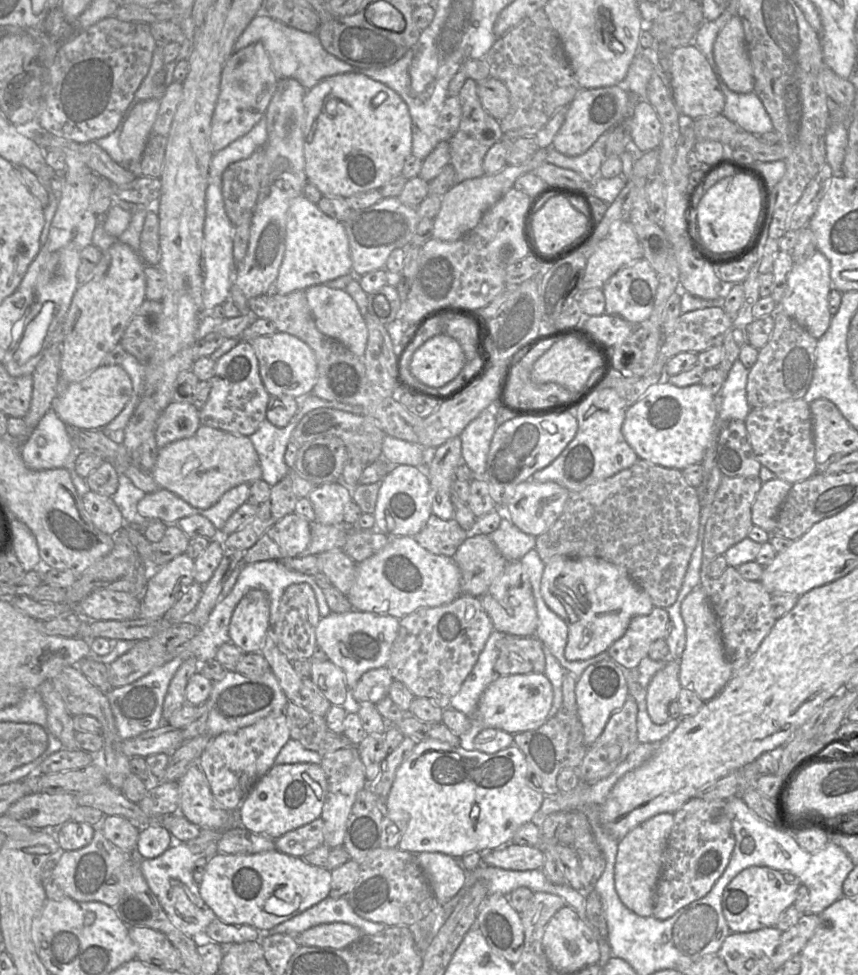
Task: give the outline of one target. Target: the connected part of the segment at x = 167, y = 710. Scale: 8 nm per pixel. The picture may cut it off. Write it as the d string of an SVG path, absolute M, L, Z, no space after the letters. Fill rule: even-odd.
M194 657L187 658L174 674L163 702L162 723L167 723L171 715L187 703L185 690L191 676L197 673L196 662Z

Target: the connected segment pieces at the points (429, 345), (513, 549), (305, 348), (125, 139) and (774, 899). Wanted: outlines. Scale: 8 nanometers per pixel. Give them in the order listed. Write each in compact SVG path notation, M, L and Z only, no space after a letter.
M441 334L427 340L414 352L410 371L419 382L429 386L422 388L435 389L456 378L464 365L466 357L459 342L451 336Z
M502 517L499 527L488 536L507 561L520 560L527 552L535 549L536 536L522 532L505 517Z
M284 332L259 336L249 342L256 354L259 373L266 391L271 396L293 398L309 395L317 380L317 362L312 349L299 338Z
M148 99L139 102L125 120L119 146L127 162L140 162L157 117L159 101Z
M751 866L736 875L726 886L722 910L731 932L745 933L775 927L781 914L797 898L797 885L785 881L781 871L766 866Z

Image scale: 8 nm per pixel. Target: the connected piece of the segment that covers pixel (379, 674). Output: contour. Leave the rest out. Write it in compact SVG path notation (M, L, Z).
M380 667L365 672L350 692L354 699L359 702L376 704L388 696L389 687L394 681L386 667Z

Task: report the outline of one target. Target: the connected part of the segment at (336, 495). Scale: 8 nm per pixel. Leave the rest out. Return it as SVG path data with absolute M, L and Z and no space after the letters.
M342 481L320 485L309 493L307 499L314 507L316 521L331 526L345 523L344 508L352 501L350 488Z

